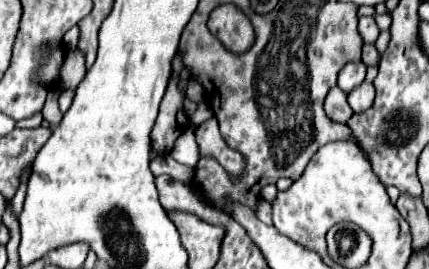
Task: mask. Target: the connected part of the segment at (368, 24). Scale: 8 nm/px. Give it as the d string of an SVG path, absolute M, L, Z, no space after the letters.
M362 16L360 18L360 24L358 24L358 30L360 30L360 36L366 44L374 44L378 34L380 34L380 28L376 26L374 22L374 16Z

